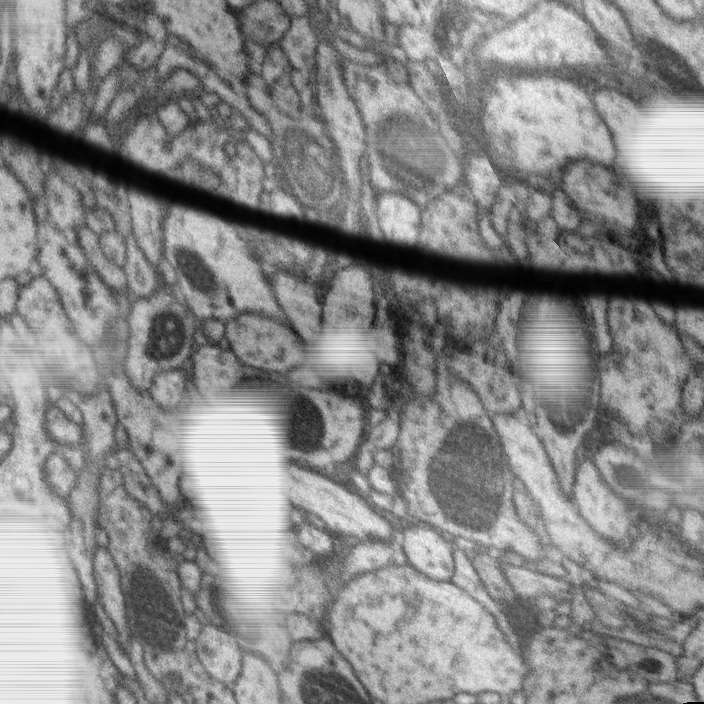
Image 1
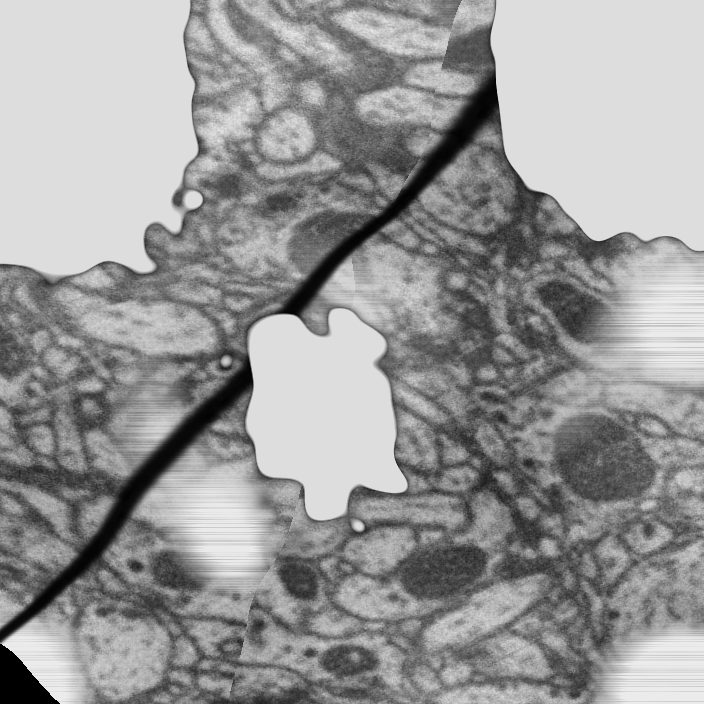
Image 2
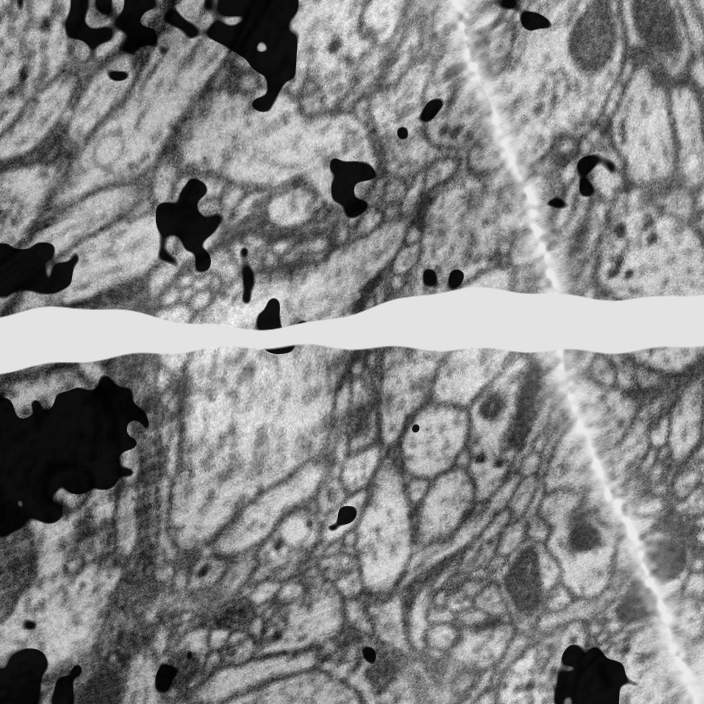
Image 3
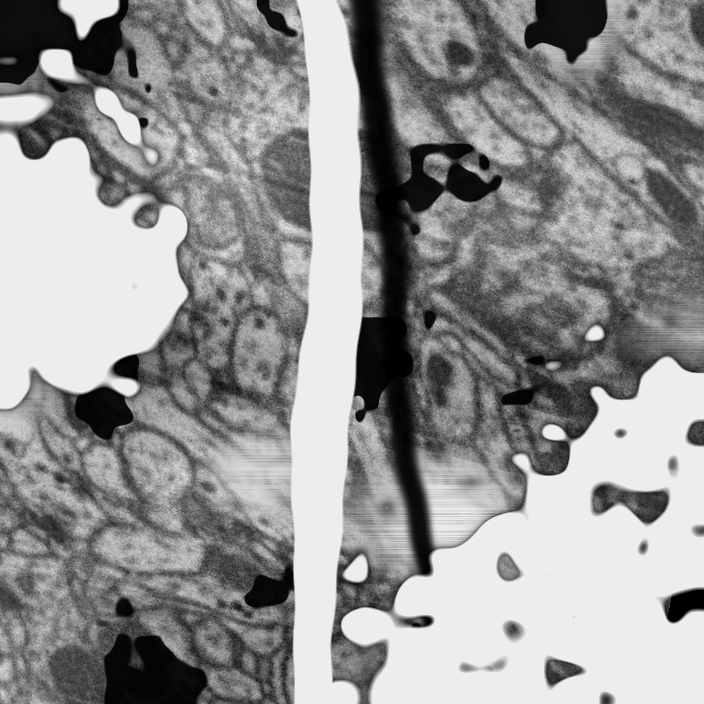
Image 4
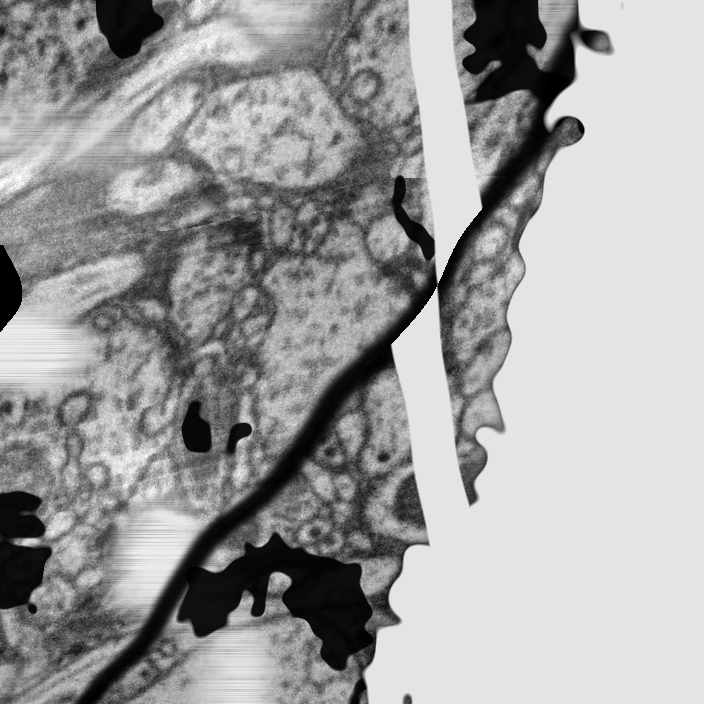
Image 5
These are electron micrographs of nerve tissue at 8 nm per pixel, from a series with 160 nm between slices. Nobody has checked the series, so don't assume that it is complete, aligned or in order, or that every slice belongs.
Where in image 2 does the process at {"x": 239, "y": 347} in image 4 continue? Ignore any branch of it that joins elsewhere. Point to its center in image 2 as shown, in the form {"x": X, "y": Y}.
{"x": 408, "y": 440}

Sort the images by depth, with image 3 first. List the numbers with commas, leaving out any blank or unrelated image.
3, 5, 1, 2, 4

